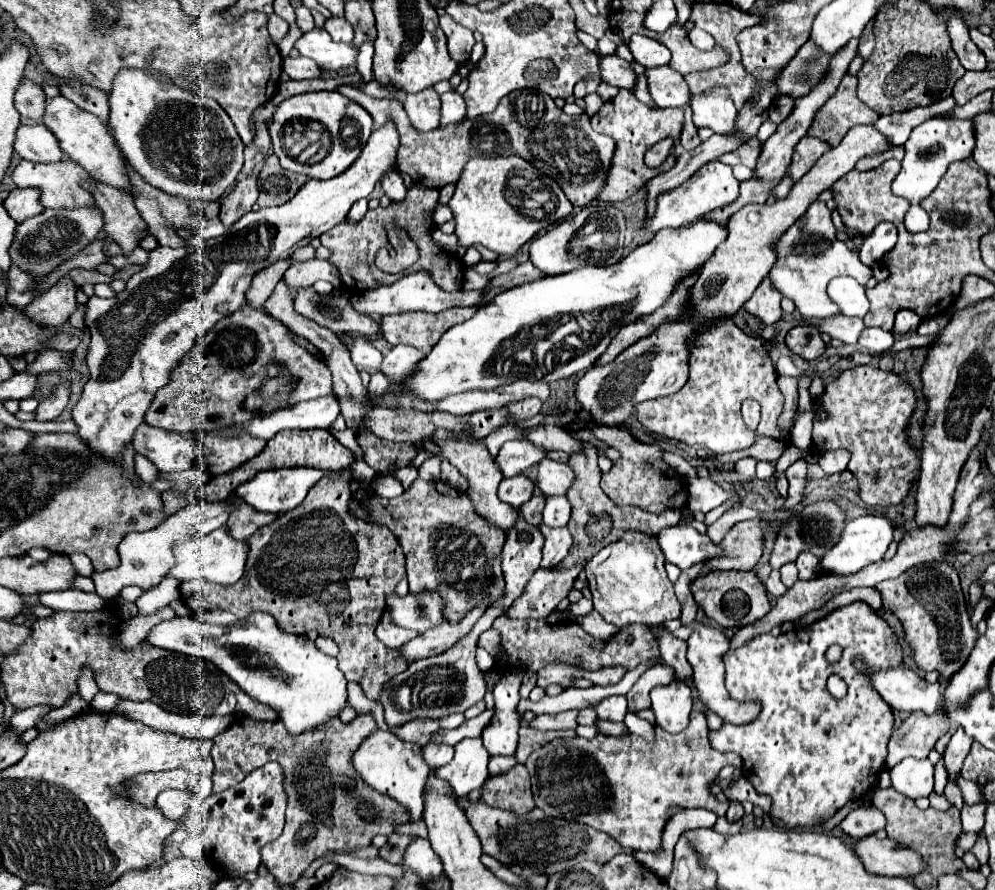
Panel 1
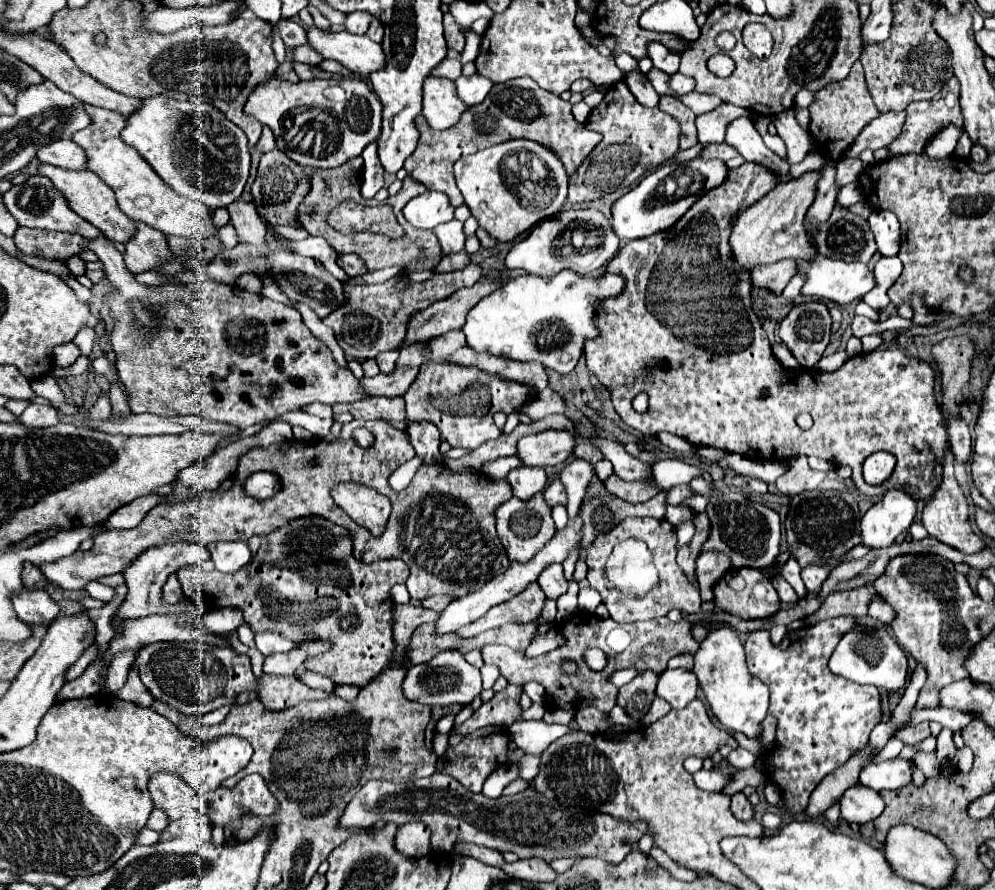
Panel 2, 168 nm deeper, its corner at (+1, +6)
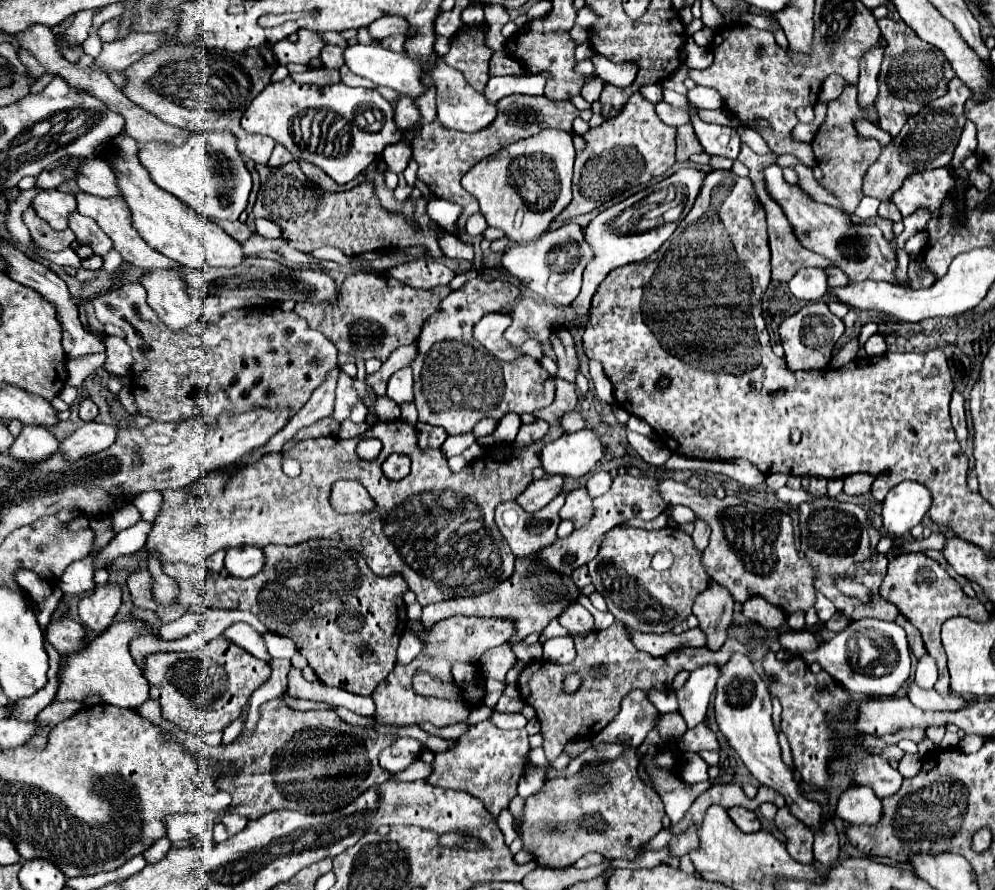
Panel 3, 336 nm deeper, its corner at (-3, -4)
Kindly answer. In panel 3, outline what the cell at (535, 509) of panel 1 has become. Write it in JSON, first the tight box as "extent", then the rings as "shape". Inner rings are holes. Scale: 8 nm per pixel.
{"extent":[559,489,595,529],"shape":[[[575,489],[575,491],[567,493],[565,505],[561,507],[559,517],[573,521],[575,529],[579,529],[591,521],[593,513],[595,513],[593,497],[589,497],[587,489]]]}

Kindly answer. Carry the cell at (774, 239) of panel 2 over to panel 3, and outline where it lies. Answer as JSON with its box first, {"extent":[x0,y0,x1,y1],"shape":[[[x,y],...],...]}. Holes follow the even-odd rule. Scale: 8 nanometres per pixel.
{"extent":[827,267,851,287],"shape":[[[829,267],[827,275],[829,275],[829,287],[845,287],[851,283],[849,277],[843,271],[839,271],[837,267]]]}

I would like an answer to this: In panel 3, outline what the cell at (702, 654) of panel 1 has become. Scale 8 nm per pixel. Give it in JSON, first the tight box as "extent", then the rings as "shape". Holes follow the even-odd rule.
{"extent":[715,653,823,833],"shape":[[[735,653],[727,665],[721,667],[721,677],[717,683],[717,695],[715,695],[715,717],[721,733],[727,737],[729,745],[737,751],[745,767],[751,771],[751,775],[761,783],[775,791],[779,791],[791,815],[805,823],[813,833],[819,831],[823,825],[821,805],[817,801],[809,801],[803,797],[799,783],[793,777],[793,771],[783,763],[781,759],[781,747],[777,741],[777,731],[771,721],[771,695],[767,689],[767,683],[761,679],[761,675],[755,671],[753,663],[747,655]]]}

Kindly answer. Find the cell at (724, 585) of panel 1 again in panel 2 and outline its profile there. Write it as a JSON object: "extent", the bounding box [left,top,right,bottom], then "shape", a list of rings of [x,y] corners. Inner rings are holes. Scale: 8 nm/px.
{"extent":[713,557,785,619],"shape":[[[777,557],[777,561],[771,565],[771,569],[765,567],[741,567],[737,571],[727,571],[713,587],[713,603],[717,609],[741,617],[741,619],[763,619],[771,617],[779,609],[779,597],[773,589],[773,575],[783,569],[785,561],[783,557]]]}

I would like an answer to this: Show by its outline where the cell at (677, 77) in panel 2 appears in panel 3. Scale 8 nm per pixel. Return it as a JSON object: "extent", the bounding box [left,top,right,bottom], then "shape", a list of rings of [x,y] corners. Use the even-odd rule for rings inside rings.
{"extent":[687,85,723,109],"shape":[[[697,85],[695,89],[691,89],[691,91],[687,93],[687,99],[689,99],[693,105],[697,105],[699,109],[721,109],[721,107],[723,107],[721,95],[719,95],[715,89],[711,89],[711,87],[701,87],[701,85]]]}

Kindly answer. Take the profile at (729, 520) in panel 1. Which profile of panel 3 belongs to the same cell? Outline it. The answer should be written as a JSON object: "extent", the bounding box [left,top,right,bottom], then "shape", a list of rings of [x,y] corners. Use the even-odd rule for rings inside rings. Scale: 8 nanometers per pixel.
{"extent":[693,519,709,549],"shape":[[[695,519],[695,531],[693,531],[693,539],[695,539],[695,545],[699,545],[701,549],[705,549],[709,545],[709,525],[703,521],[703,519]]]}

